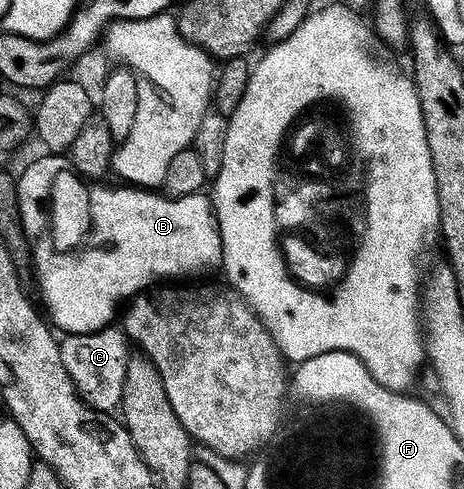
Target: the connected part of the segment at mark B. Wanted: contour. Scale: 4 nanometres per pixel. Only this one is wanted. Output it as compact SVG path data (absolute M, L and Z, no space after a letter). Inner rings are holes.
M61 154L37 157L41 164L30 159L21 176L19 172L19 210L25 232L29 235L29 245L33 248L33 264L37 268L37 280L41 283L41 296L45 299L44 311L51 320L53 315L52 323L58 329L61 327L62 333L97 332L108 328L116 316L118 319L122 305L137 293L154 287L158 282L176 281L173 280L176 276L201 276L212 268L222 267L221 231L208 195L170 198L165 194L156 196L149 192L153 190L141 186L104 188L104 183L97 182L90 187L84 179L77 184L78 180L69 180L69 176L53 176L53 180L57 180L57 188L53 188L53 200L49 200L49 188L45 188L45 192L37 192L33 184L41 184L41 180L49 184L49 172L57 172L57 168L61 168ZM49 208L69 212L69 224L65 224L65 228L57 228L57 244L61 244L57 252L49 252Z

